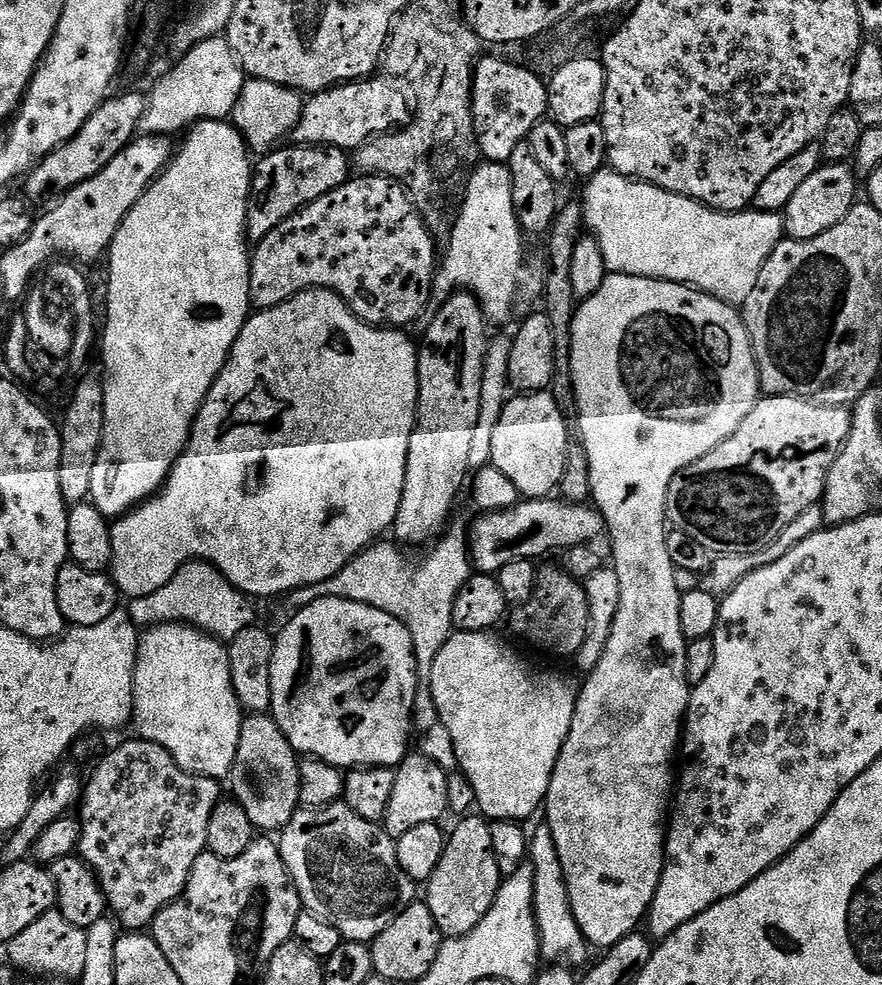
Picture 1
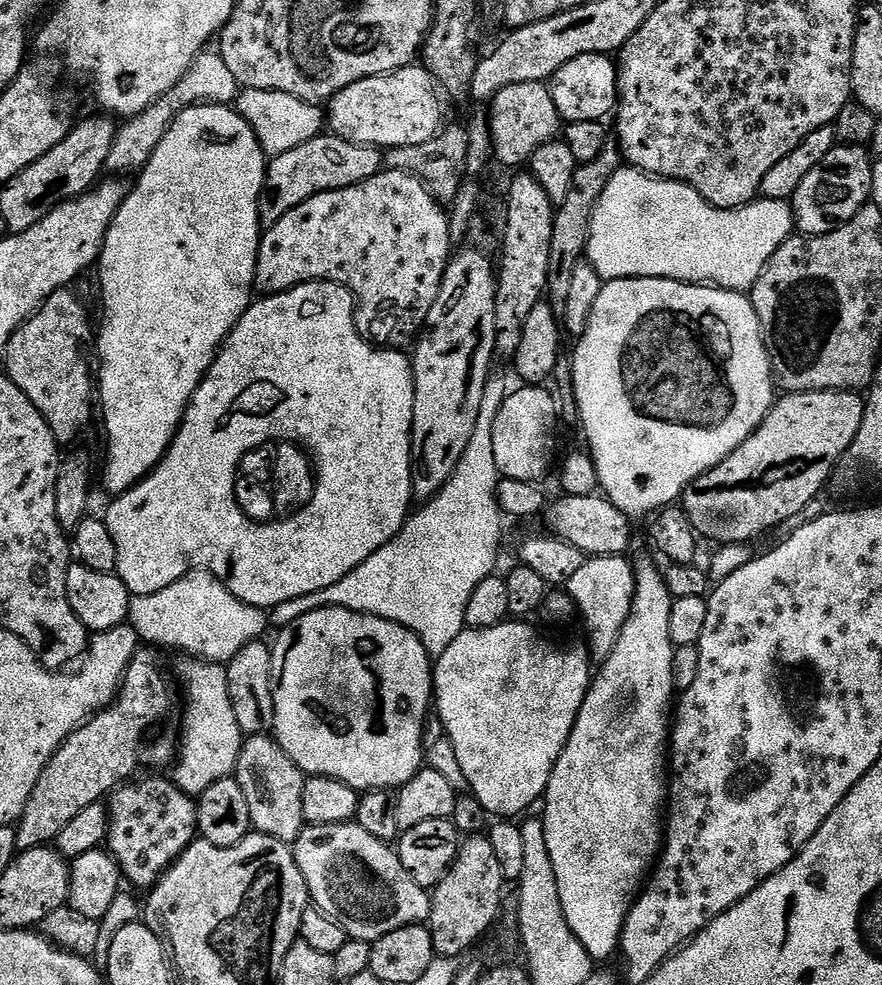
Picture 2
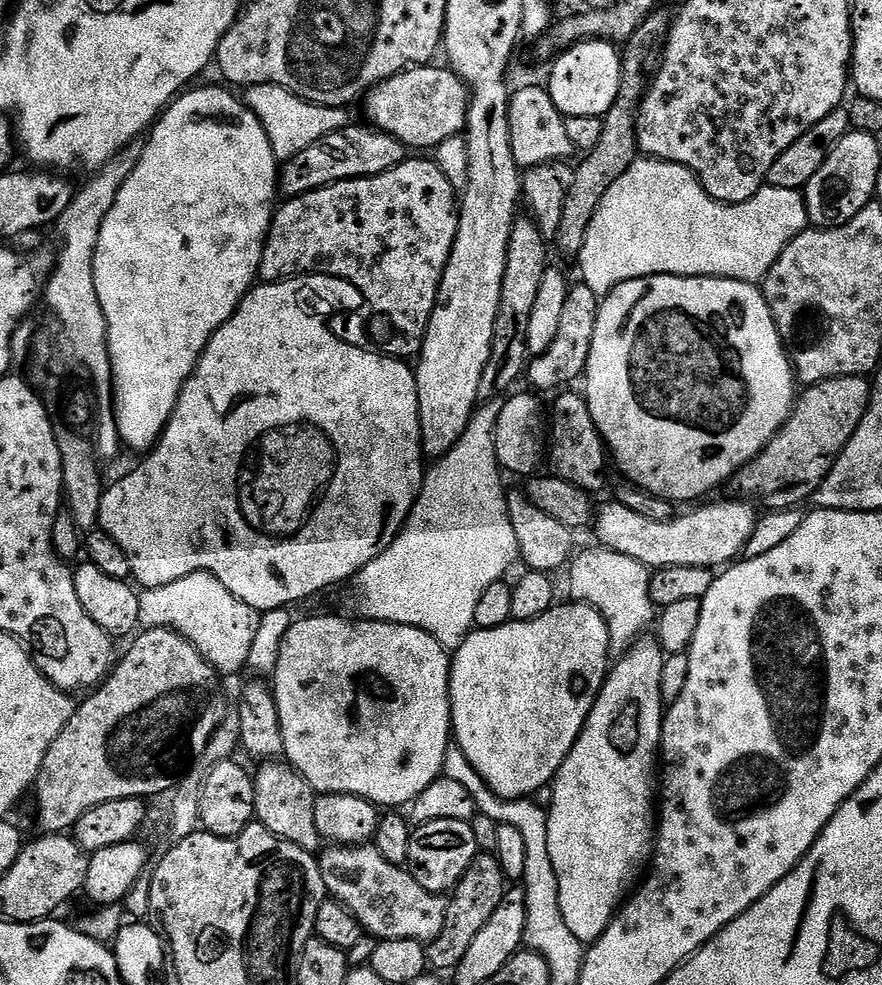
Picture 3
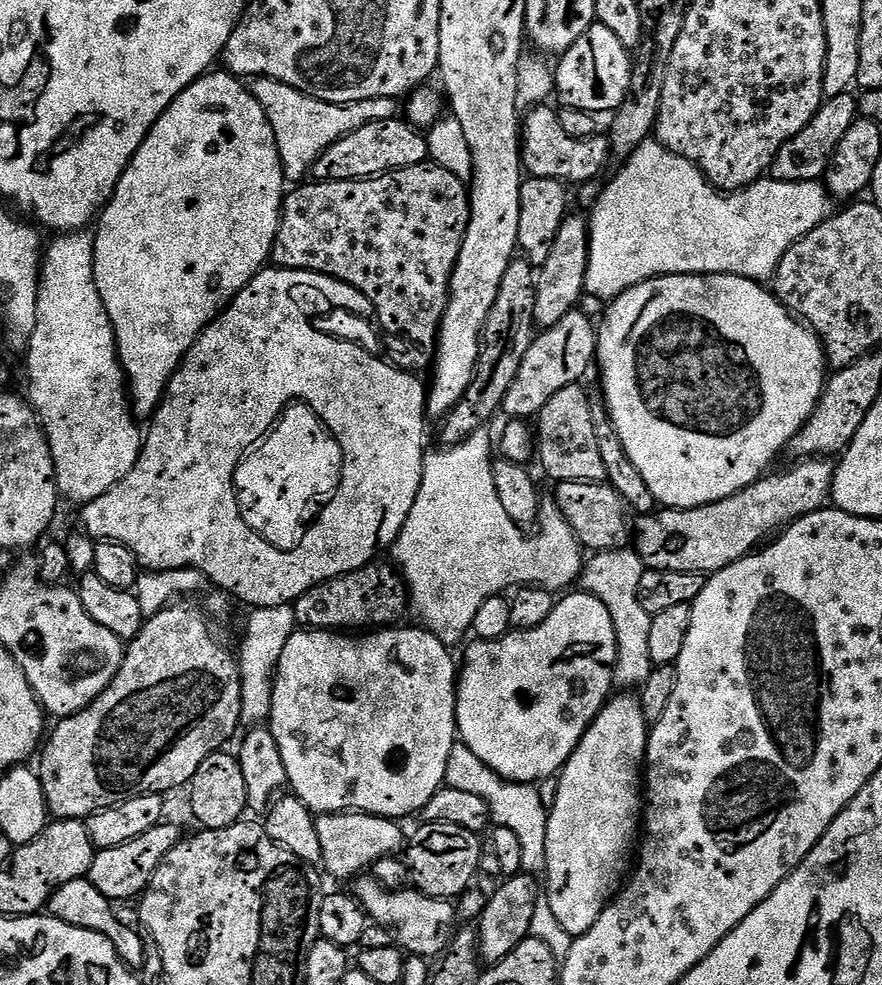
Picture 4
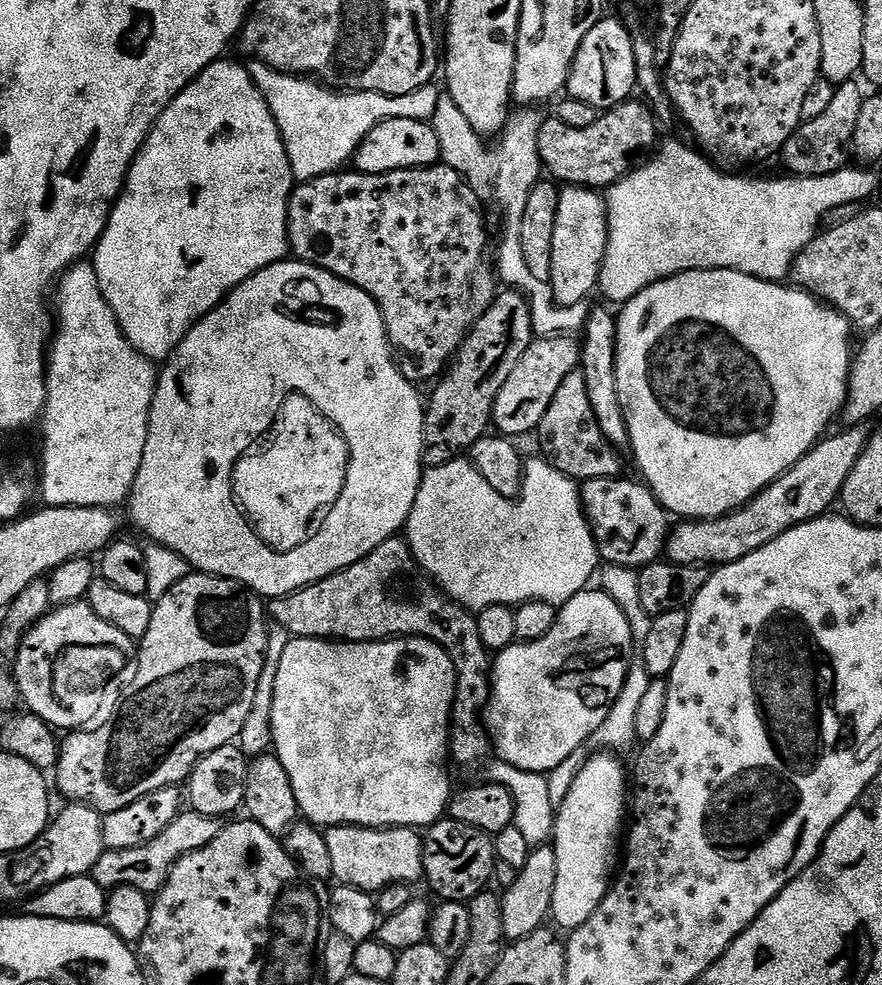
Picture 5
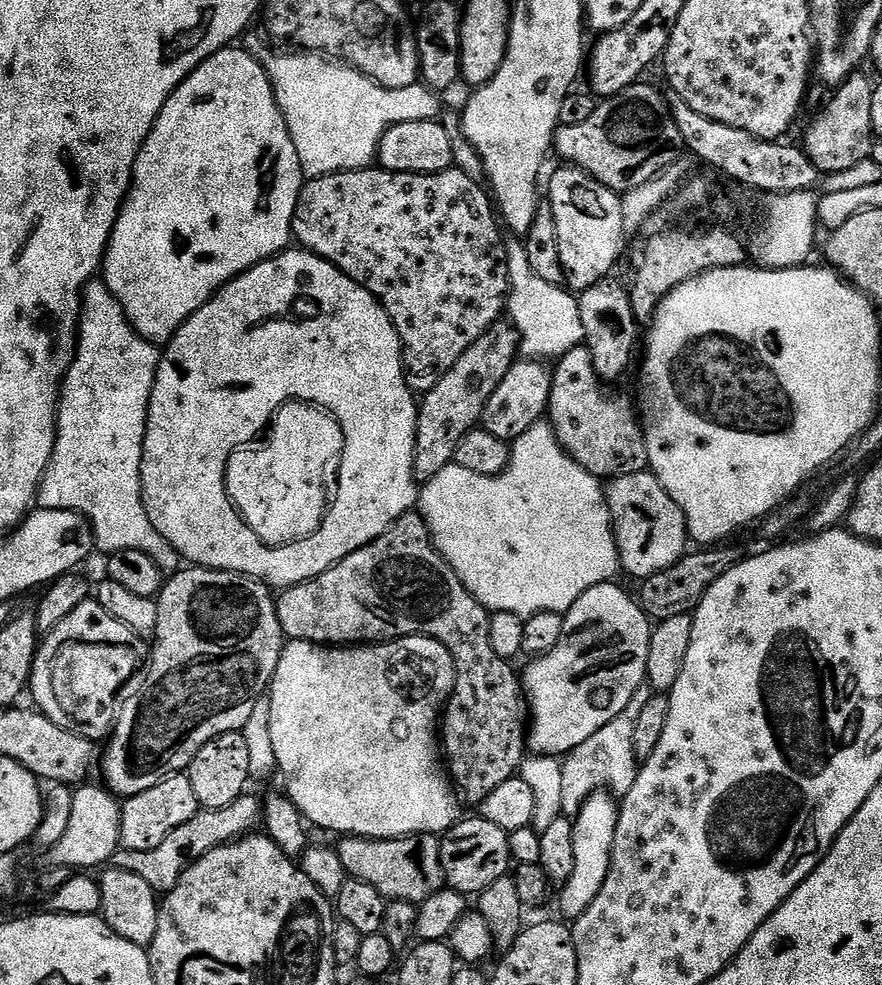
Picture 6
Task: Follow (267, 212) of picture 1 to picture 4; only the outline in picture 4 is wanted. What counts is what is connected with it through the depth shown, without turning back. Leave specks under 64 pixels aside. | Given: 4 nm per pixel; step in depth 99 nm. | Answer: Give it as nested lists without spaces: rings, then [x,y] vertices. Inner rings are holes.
[[[404,118],[379,120],[370,122],[366,126],[354,130],[349,136],[343,136],[341,140],[334,142],[334,146],[330,146],[316,159],[310,176],[316,182],[322,180],[371,180],[384,175],[385,172],[396,172],[400,168],[418,166],[428,159],[428,138],[421,129]]]

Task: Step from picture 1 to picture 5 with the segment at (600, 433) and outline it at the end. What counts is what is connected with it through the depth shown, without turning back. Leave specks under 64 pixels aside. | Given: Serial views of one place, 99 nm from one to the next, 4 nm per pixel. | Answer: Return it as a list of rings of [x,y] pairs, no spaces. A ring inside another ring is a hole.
[[[729,268],[680,272],[646,286],[646,290],[619,309],[616,316],[616,373],[618,398],[626,418],[630,452],[636,455],[636,464],[641,472],[639,475],[673,517],[716,520],[719,516],[736,511],[743,504],[749,504],[766,485],[773,484],[782,473],[790,470],[790,466],[794,466],[794,462],[801,460],[819,440],[823,440],[833,427],[832,419],[835,416],[837,419],[844,409],[844,399],[848,396],[848,373],[852,370],[854,359],[853,333],[848,319],[811,292],[799,286],[784,286],[780,282],[759,280]],[[616,754],[589,755],[582,770],[578,770],[566,798],[558,806],[554,833],[557,881],[554,882],[550,916],[565,930],[582,926],[582,922],[598,910],[618,864],[616,847],[622,844],[626,797],[630,792],[630,784],[619,758]]]

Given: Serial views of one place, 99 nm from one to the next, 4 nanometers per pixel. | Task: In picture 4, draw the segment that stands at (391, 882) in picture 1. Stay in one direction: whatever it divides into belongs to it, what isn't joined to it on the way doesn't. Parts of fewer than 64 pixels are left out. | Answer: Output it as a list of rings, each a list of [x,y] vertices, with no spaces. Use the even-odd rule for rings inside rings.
[[[371,874],[361,875],[355,884],[354,895],[368,913],[369,921],[395,930],[399,947],[408,956],[440,958],[448,951],[458,931],[458,908],[452,900],[428,896],[419,890],[389,890],[382,887]]]

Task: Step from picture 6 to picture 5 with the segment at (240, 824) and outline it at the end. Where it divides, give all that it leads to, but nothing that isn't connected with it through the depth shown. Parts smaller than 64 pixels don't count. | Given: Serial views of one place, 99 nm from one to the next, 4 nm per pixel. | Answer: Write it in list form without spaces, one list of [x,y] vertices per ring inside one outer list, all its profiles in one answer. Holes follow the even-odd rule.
[[[191,810],[181,811],[179,816],[158,834],[152,842],[146,842],[146,846],[138,846],[134,850],[105,850],[98,858],[98,862],[91,870],[91,877],[105,890],[113,890],[118,887],[134,887],[140,892],[155,894],[168,880],[168,873],[173,865],[183,856],[214,842],[218,838],[221,821],[214,816],[203,816]]]

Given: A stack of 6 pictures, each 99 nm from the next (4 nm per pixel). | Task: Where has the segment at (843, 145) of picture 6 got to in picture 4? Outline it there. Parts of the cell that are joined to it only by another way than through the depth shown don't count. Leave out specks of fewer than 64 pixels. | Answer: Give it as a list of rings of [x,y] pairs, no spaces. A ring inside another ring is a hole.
[[[845,94],[842,96],[830,96],[820,105],[818,114],[774,158],[770,169],[771,179],[782,182],[794,182],[801,184],[807,180],[819,181],[827,173],[828,165],[831,164],[842,138],[846,138],[846,130],[858,118],[858,100],[855,95]]]

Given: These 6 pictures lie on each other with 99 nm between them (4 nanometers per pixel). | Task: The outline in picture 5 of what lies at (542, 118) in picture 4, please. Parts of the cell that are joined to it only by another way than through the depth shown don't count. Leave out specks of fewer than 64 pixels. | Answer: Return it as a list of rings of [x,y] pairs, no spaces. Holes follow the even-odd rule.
[[[629,98],[616,108],[605,111],[594,126],[586,126],[586,130],[574,130],[574,126],[548,118],[538,134],[540,162],[549,177],[564,180],[560,182],[565,185],[607,190],[624,179],[641,163],[645,154],[657,147],[656,124],[658,120],[653,109],[647,103],[639,104],[636,98]]]

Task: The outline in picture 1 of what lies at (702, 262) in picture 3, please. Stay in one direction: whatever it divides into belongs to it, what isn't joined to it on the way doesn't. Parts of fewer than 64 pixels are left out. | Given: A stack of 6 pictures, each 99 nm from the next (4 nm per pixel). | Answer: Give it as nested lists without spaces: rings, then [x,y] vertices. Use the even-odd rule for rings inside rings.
[[[605,167],[587,181],[584,188],[583,223],[602,246],[609,273],[645,276],[651,280],[669,280],[698,288],[733,306],[742,306],[758,282],[758,274],[770,254],[785,239],[784,218],[779,212],[716,212],[673,192],[631,180]]]

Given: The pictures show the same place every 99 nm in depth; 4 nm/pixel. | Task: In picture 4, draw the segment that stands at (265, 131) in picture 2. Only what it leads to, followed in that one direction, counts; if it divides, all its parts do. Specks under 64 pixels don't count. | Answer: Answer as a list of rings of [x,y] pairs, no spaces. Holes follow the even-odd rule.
[[[265,76],[253,79],[250,91],[252,97],[262,106],[274,130],[274,138],[280,151],[280,161],[284,167],[284,178],[288,182],[303,181],[311,173],[316,159],[343,136],[349,136],[351,132],[370,122],[391,120],[397,115],[395,99],[363,100],[357,104],[331,104],[313,96],[307,96],[294,86],[286,86]]]

